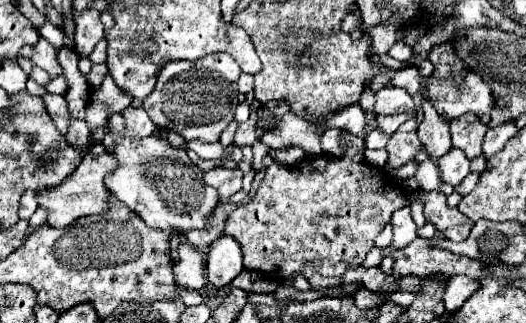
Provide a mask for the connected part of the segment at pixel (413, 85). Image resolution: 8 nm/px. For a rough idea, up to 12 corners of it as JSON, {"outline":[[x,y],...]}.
{"outline":[[411,67],[393,73],[389,85],[403,87],[411,95],[419,91],[419,73]]}

